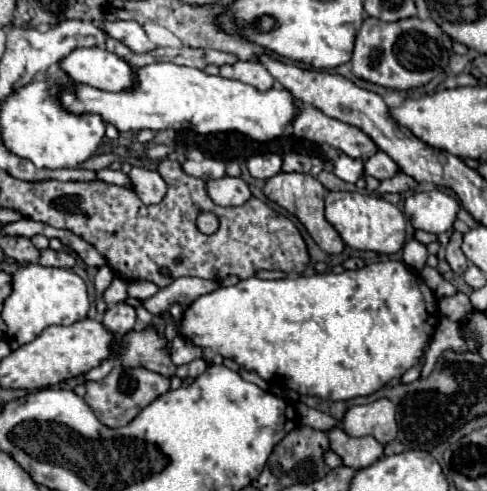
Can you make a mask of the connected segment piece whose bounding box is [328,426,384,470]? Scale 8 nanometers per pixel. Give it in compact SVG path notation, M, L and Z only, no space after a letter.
M338 426L328 432L328 438L330 438L330 450L334 450L342 458L342 466L354 470L370 466L384 454L384 444L380 444L372 436L352 438L346 436L346 432Z

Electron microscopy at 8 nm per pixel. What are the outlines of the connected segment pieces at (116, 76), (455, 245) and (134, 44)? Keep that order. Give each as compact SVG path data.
M76 48L60 60L60 70L74 82L88 84L108 92L132 88L134 68L124 58L100 48Z
M454 232L454 234L450 236L448 246L446 246L446 260L448 260L450 268L452 268L458 276L464 274L466 268L468 268L468 260L466 260L466 256L464 256L462 250L460 250L460 242L462 242L462 234L460 234L460 232Z
M104 20L102 22L102 30L120 40L122 44L126 44L132 52L150 52L156 48L156 44L152 44L146 36L146 32L142 30L142 26L138 22L126 22L126 20Z

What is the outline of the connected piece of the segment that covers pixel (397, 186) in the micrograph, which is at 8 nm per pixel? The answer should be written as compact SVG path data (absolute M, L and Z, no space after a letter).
M401 171L394 177L381 181L377 189L380 194L403 193L409 190L419 192L419 184L412 177Z

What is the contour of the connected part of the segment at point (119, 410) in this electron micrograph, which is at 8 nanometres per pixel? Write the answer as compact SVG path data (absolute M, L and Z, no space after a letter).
M116 364L104 380L86 382L84 400L94 410L98 420L102 420L102 424L106 424L108 428L120 428L132 422L142 408L146 408L152 400L166 394L168 390L170 390L170 378L146 368L126 368L122 364Z

